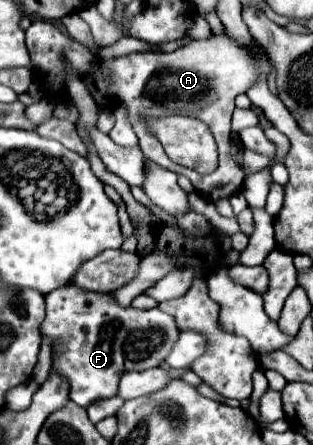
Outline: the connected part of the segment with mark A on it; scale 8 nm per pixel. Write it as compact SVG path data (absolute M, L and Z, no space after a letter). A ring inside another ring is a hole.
M44 19L32 21L26 31L26 45L32 59L32 69L40 71L40 83L48 95L64 93L64 85L68 81L68 67L72 67L78 77L84 77L84 83L90 89L96 105L106 107L108 97L116 97L120 103L126 105L130 125L140 139L140 149L146 159L158 163L164 169L186 175L194 191L210 199L212 203L218 203L220 199L230 199L234 193L238 193L244 181L244 173L228 159L228 137L234 97L246 93L246 89L256 83L260 73L270 73L272 65L268 59L252 59L248 51L240 49L228 35L210 35L208 39L192 41L190 45L176 49L174 53L130 53L106 59L82 45L80 41L68 37L54 23ZM162 115L190 115L202 119L210 127L220 153L218 169L212 175L200 177L192 169L180 167L166 157L160 141L156 141L156 137L152 137L142 123L142 117Z

